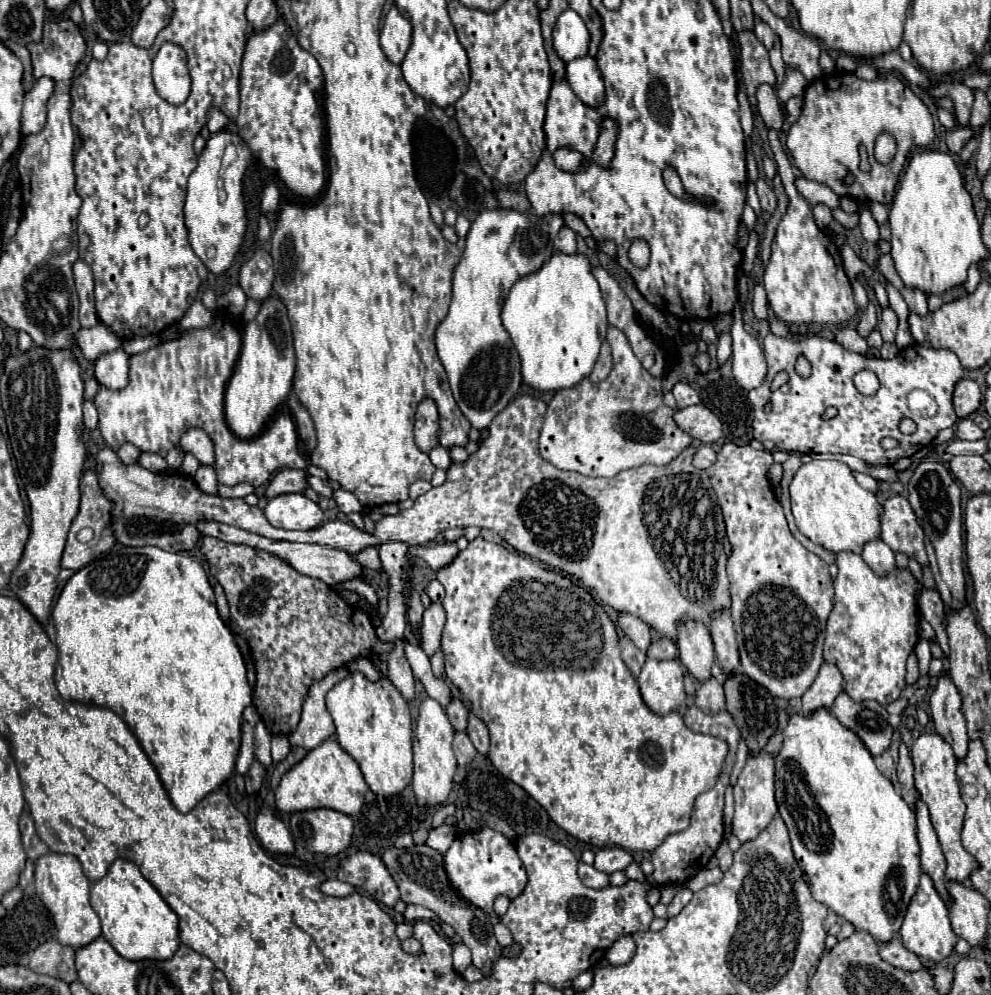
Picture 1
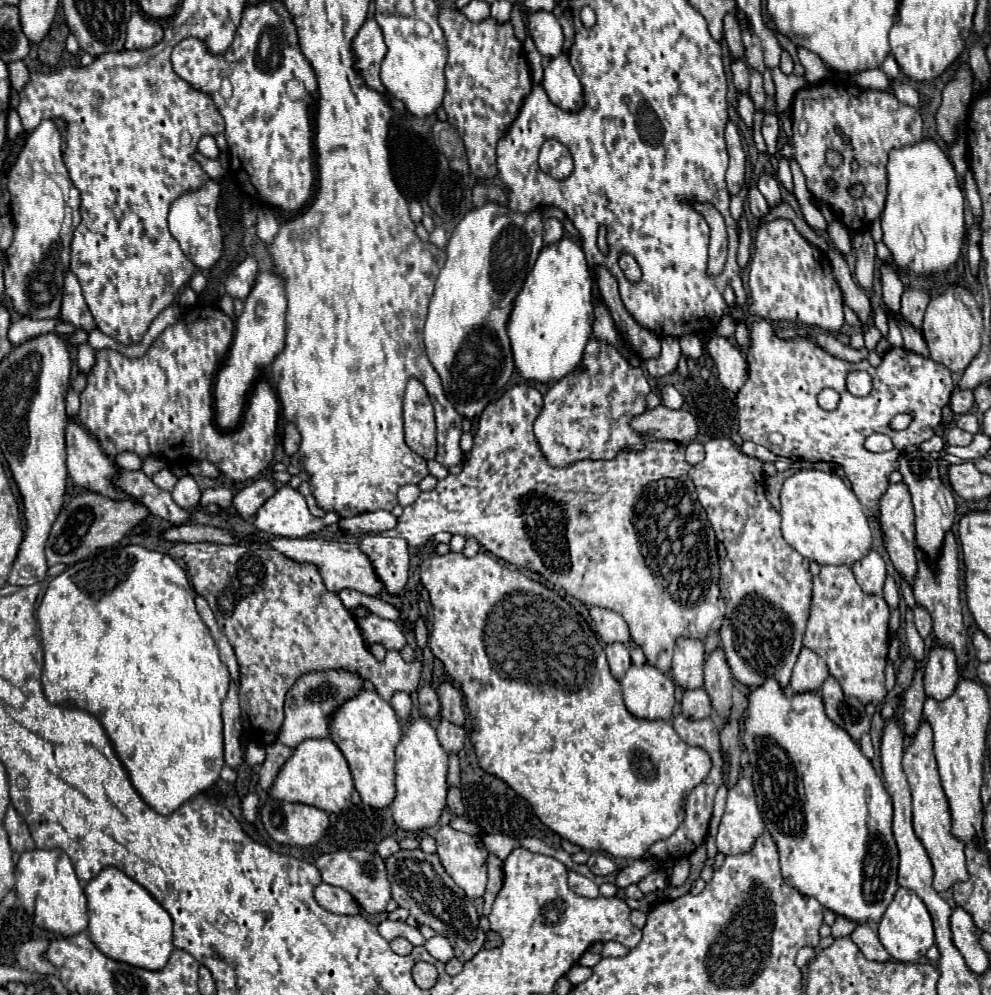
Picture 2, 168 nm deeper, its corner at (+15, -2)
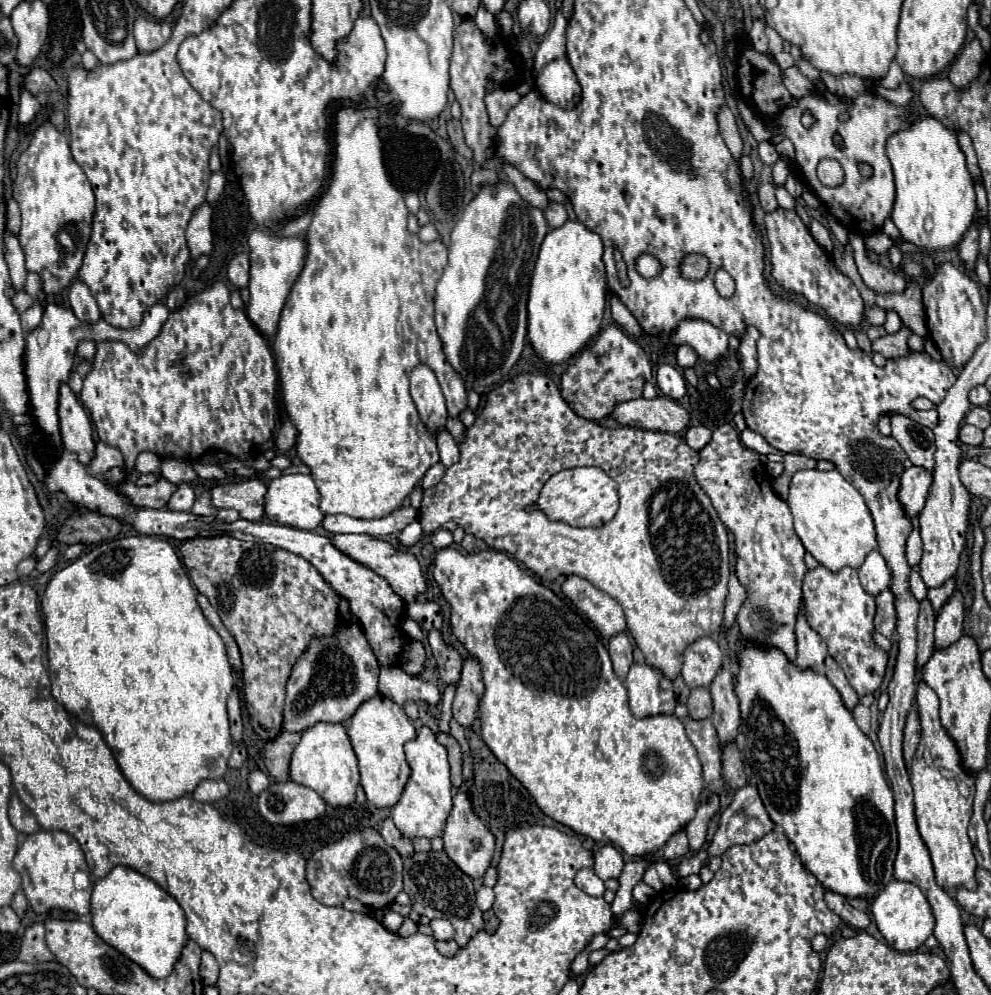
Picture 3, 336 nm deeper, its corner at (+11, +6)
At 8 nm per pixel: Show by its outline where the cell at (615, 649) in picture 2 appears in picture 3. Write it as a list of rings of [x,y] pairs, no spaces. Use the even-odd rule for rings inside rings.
[[[626,632],[610,638],[608,642],[608,652],[610,652],[610,658],[612,658],[612,664],[614,664],[614,672],[620,680],[626,678],[628,674],[628,668],[632,664],[632,644],[630,644],[630,638]]]

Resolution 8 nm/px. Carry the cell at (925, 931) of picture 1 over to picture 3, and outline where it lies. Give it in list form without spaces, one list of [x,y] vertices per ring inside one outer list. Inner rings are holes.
[[[892,880],[890,884],[886,884],[884,890],[874,898],[870,906],[870,914],[880,934],[888,942],[888,946],[892,946],[898,952],[918,950],[934,930],[934,914],[932,914],[930,904],[926,896],[922,894],[922,890],[910,882]]]

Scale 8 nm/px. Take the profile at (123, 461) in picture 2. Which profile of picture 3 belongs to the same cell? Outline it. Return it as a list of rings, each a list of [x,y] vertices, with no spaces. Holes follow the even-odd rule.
[[[140,452],[136,460],[138,474],[160,474],[160,458],[152,452]]]

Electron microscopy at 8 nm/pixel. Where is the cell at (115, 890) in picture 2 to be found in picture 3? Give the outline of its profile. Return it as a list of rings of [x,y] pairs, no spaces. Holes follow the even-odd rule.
[[[116,866],[106,878],[94,884],[90,914],[96,934],[142,966],[152,978],[166,978],[188,942],[186,914],[180,904],[154,880],[128,866]]]

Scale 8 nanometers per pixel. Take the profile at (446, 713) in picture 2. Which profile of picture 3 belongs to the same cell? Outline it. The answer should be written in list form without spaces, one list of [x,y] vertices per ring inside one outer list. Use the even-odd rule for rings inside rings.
[[[430,630],[428,632],[428,644],[434,652],[434,658],[438,662],[438,672],[440,678],[444,680],[444,684],[454,684],[460,678],[460,670],[462,670],[462,656],[456,648],[448,646],[442,640],[442,632],[440,630]]]

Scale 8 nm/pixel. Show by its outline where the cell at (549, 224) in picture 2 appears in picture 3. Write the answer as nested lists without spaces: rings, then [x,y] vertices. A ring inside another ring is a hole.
[[[550,200],[548,206],[544,208],[544,216],[546,216],[550,228],[558,228],[560,224],[564,224],[564,220],[568,220],[566,208],[564,208],[562,204],[558,204],[558,202],[552,202],[552,200]]]

